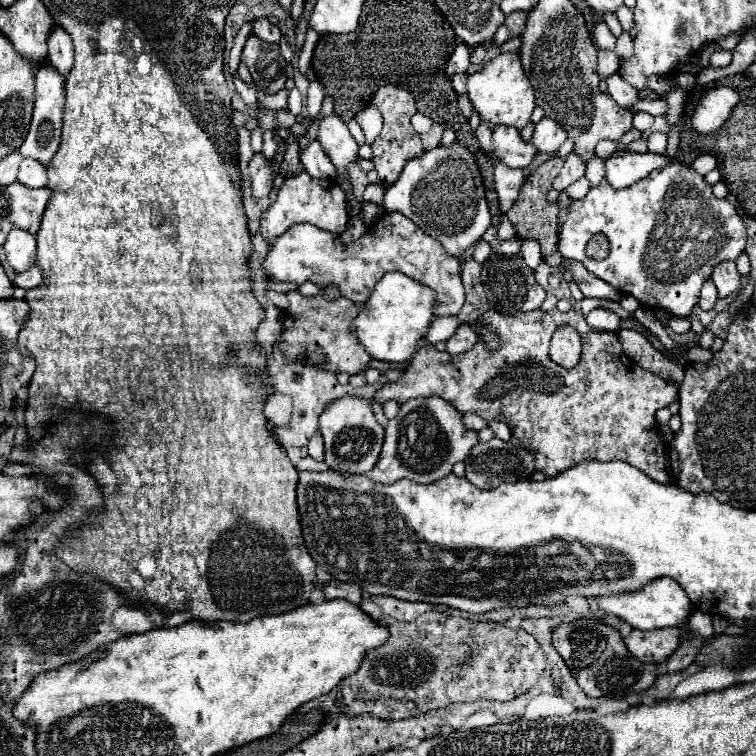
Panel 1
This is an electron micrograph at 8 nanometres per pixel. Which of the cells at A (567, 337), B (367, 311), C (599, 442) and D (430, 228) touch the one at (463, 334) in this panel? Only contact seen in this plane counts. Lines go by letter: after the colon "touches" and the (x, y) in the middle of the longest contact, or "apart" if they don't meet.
A: apart
B: apart
C: touches (464, 352)
D: apart

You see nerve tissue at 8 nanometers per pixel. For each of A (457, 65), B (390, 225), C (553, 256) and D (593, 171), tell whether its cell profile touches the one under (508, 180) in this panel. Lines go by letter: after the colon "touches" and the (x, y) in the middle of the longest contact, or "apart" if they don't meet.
A: apart
B: apart
C: touches (517, 195)
D: apart

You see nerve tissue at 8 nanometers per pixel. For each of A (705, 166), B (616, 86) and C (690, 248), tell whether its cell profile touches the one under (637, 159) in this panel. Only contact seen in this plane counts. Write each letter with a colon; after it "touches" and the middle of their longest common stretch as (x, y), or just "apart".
A: apart
B: apart
C: touches (635, 181)

